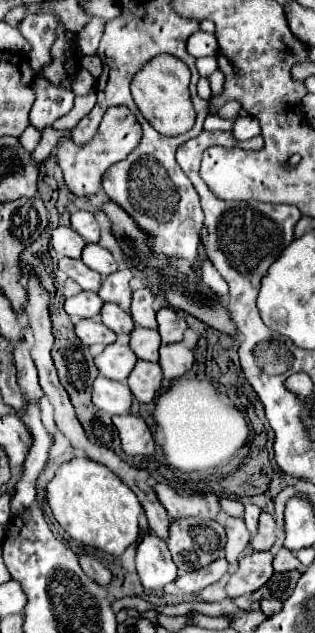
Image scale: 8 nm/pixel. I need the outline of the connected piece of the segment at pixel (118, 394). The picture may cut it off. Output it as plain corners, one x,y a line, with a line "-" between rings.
97,377
93,383
93,403
101,411
109,415
121,415
127,413
131,407
131,391
125,383
117,383
107,377

